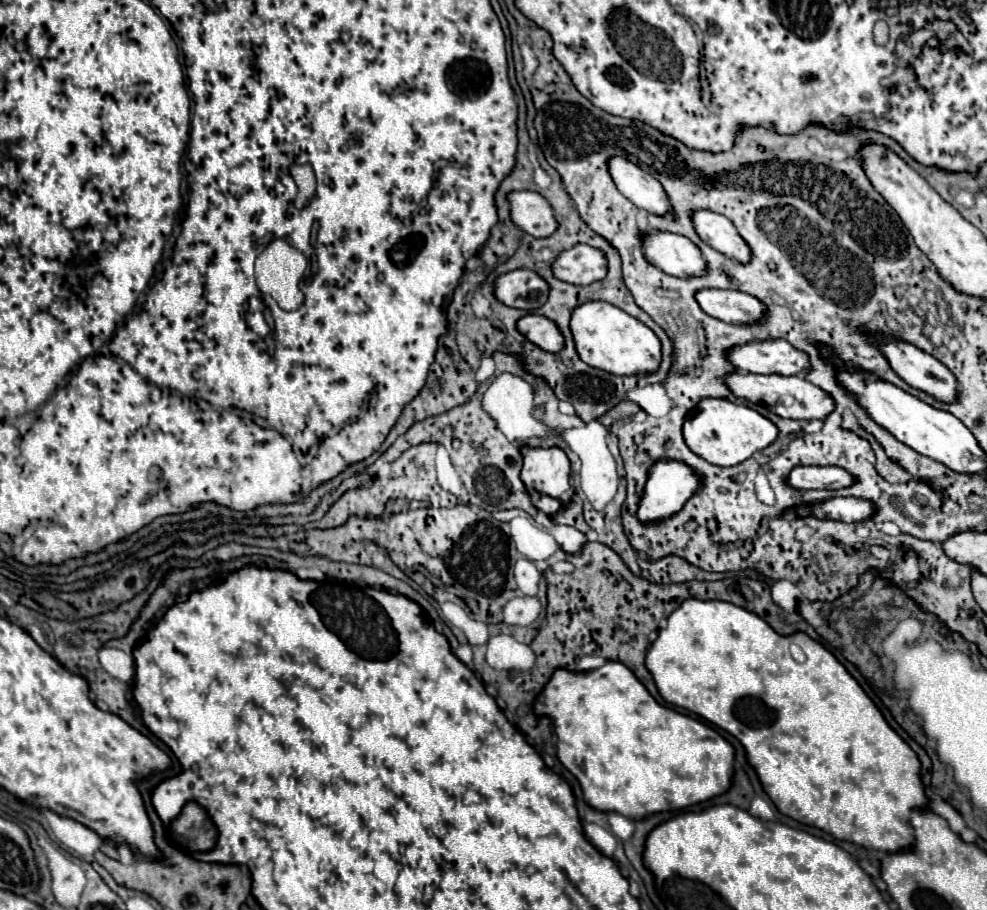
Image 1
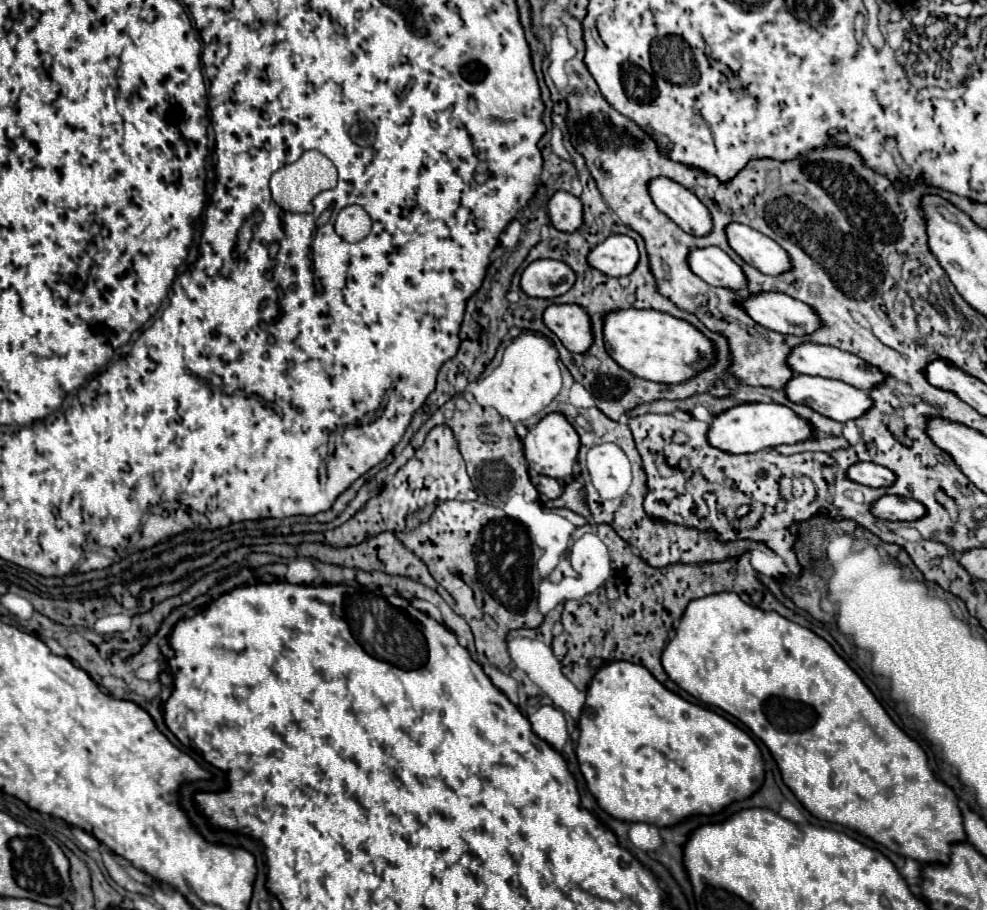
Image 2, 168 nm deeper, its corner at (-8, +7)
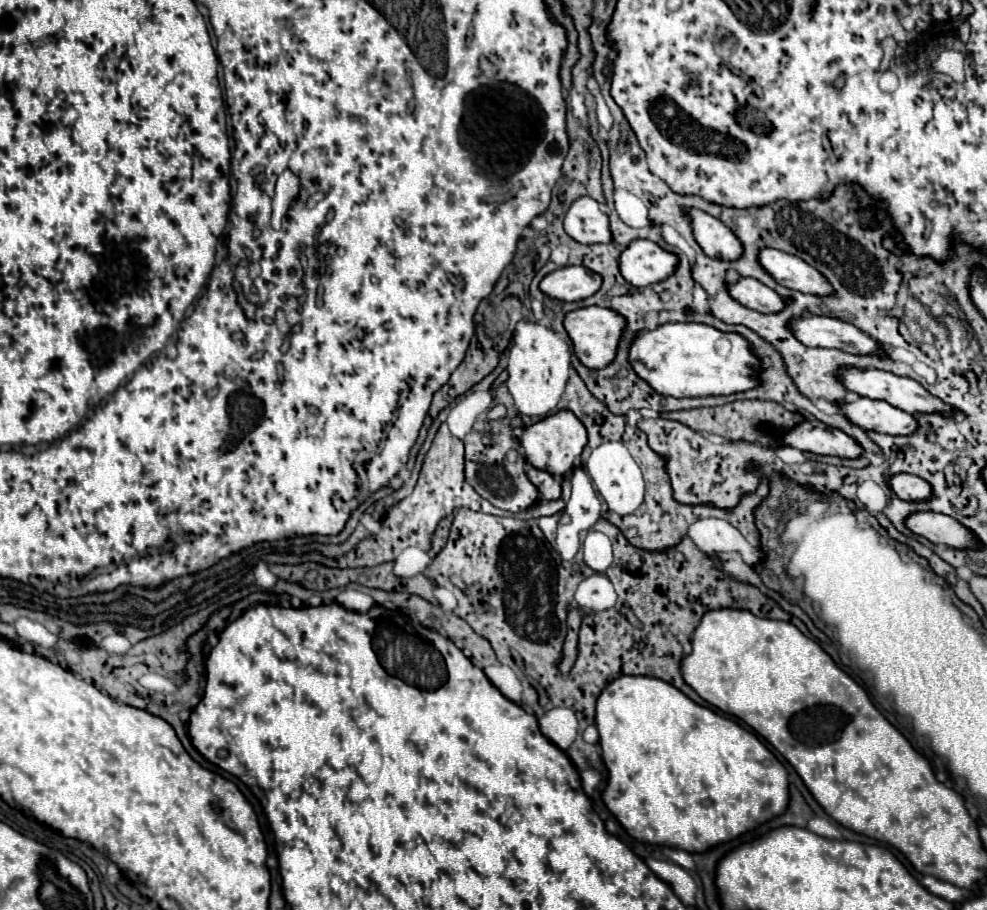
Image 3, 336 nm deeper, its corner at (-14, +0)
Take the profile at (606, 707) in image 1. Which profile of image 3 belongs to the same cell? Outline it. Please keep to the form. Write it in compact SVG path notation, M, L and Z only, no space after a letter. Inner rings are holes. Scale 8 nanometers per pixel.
M620 676L612 680L596 702L596 728L600 732L600 748L602 748L602 762L606 768L606 788L602 792L602 800L608 806L608 810L618 818L618 822L624 826L624 830L648 844L660 844L660 846L674 846L682 848L686 852L706 852L708 848L728 842L732 838L738 838L740 834L756 828L758 824L770 820L772 816L778 816L788 806L788 772L782 766L782 762L748 730L738 726L736 722L712 712L710 708L698 706L688 696L684 696L678 688L670 686L668 682L662 682L652 676Z

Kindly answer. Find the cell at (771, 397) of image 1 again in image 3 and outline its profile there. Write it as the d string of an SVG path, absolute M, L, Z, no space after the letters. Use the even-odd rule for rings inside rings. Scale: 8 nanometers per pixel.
M858 398L854 402L840 402L834 406L846 416L846 420L866 432L874 430L884 434L912 434L916 430L916 420L912 414L882 400Z

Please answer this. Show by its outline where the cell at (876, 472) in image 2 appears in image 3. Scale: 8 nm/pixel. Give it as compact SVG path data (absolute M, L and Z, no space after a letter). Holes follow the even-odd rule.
M896 474L888 478L888 486L900 500L926 500L930 498L930 484L912 474Z

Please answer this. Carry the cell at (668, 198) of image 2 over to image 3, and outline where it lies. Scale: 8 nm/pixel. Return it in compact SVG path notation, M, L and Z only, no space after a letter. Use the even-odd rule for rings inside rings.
M688 208L686 216L690 218L694 238L704 254L708 254L710 258L726 260L738 258L738 254L742 254L742 244L738 242L738 238L734 238L732 230L728 230L718 218L698 208Z

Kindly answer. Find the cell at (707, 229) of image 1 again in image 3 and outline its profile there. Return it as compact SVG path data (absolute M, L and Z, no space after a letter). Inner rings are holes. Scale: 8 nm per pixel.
M762 248L758 262L780 286L804 294L830 294L830 284L826 282L826 278L798 256L774 248Z

